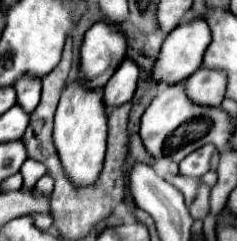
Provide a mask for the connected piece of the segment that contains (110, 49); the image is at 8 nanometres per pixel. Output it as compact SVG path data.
M96 22L84 36L80 48L80 76L88 86L104 86L126 58L126 36L110 22Z

